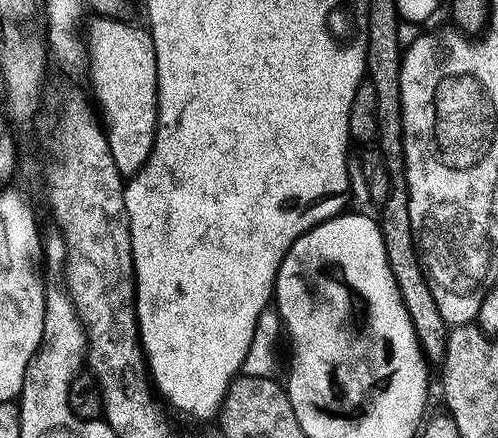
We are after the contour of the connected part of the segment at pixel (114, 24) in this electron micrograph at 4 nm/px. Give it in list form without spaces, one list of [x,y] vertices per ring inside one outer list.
[[[120,18],[93,19],[95,22],[84,30],[86,57],[88,59],[88,75],[90,86],[94,89],[94,98],[102,109],[100,122],[109,140],[113,163],[123,177],[130,178],[137,174],[154,147],[154,133],[158,127],[158,73],[156,72],[156,48],[149,29],[133,26],[133,21]]]

